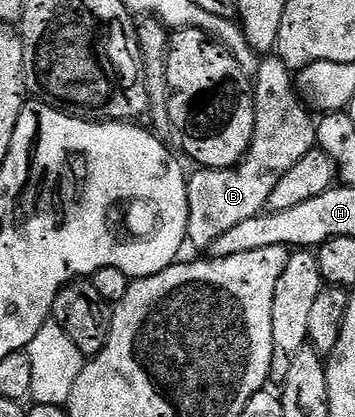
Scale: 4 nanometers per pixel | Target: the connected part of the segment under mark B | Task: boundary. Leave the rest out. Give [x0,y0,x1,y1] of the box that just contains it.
[186,56,318,248]

